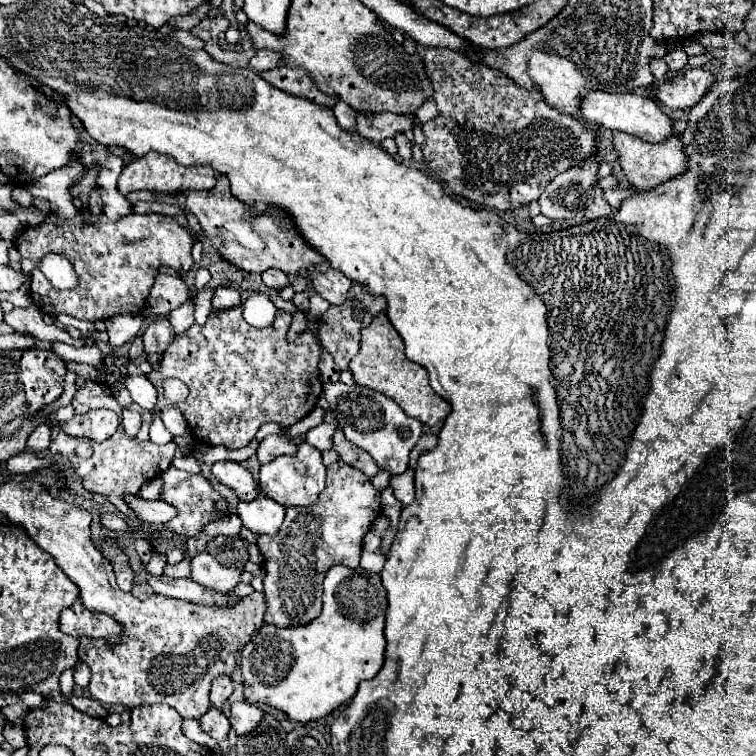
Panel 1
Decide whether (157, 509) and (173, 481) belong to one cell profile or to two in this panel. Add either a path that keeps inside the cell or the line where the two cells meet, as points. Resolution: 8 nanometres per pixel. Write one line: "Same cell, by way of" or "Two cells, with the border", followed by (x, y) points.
Two cells, with the border (161, 499), (178, 509), (178, 516), (166, 525)

